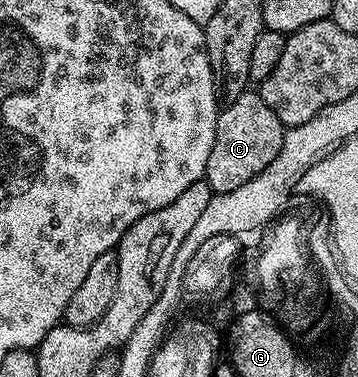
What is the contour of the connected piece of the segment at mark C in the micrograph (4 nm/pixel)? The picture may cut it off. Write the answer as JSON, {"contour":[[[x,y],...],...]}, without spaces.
{"contour":[[[249,90],[243,92],[234,102],[223,105],[216,117],[216,133],[214,134],[214,146],[210,150],[210,158],[206,158],[206,170],[204,179],[211,186],[213,193],[238,190],[238,186],[246,186],[282,150],[286,125],[280,121],[278,114],[262,102],[259,91]]]}

